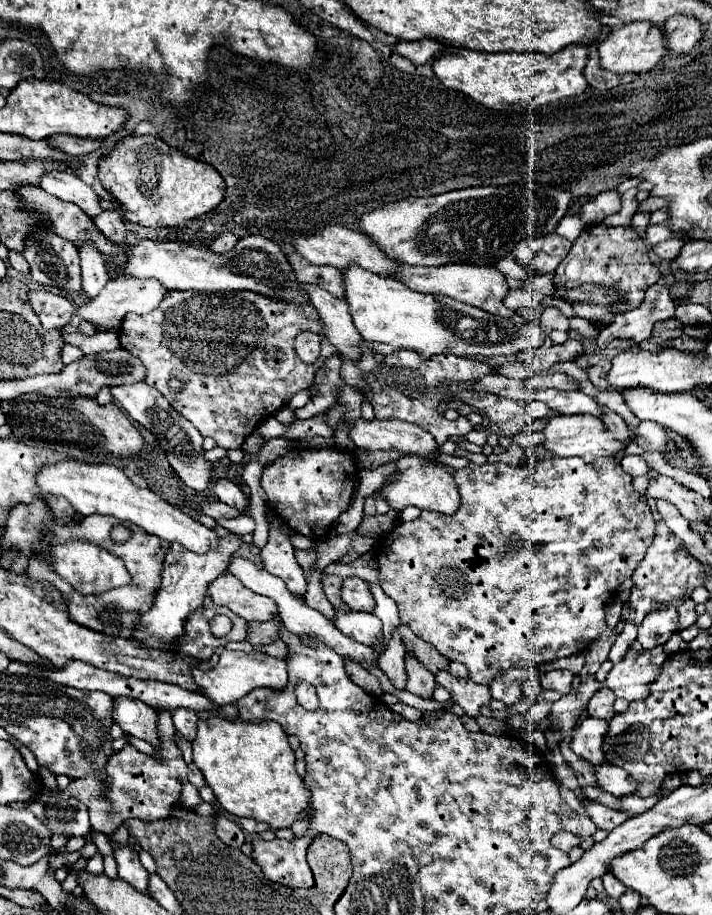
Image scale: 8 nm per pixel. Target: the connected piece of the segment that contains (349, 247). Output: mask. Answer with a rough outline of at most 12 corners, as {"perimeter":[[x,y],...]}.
{"perimeter":[[340,225],[302,235],[294,247],[312,265],[396,273],[368,235]]}

